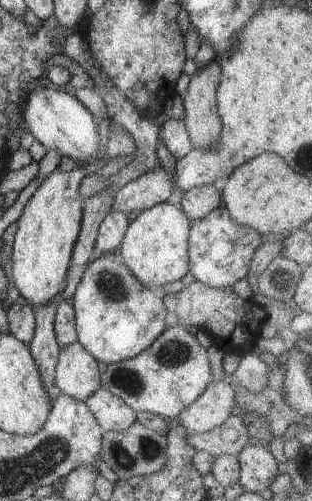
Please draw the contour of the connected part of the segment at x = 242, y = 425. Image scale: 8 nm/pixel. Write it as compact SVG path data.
M242 416L227 418L219 427L211 431L189 433L189 443L196 450L210 453L214 458L222 455L236 456L245 446L253 442L247 432L248 421Z

